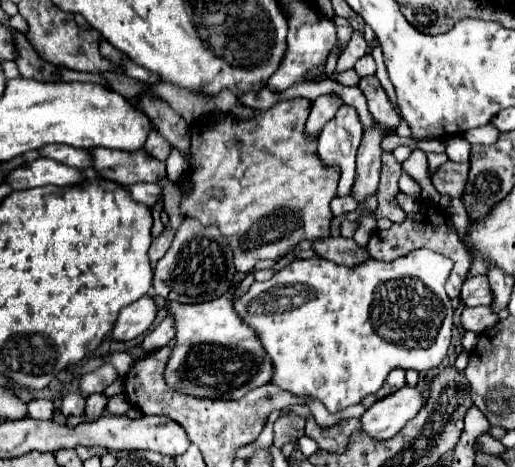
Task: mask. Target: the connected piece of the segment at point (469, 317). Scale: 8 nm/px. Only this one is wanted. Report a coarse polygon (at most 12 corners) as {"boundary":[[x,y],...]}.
{"boundary":[[490,306],[462,310],[462,326],[476,334],[496,326]]}

